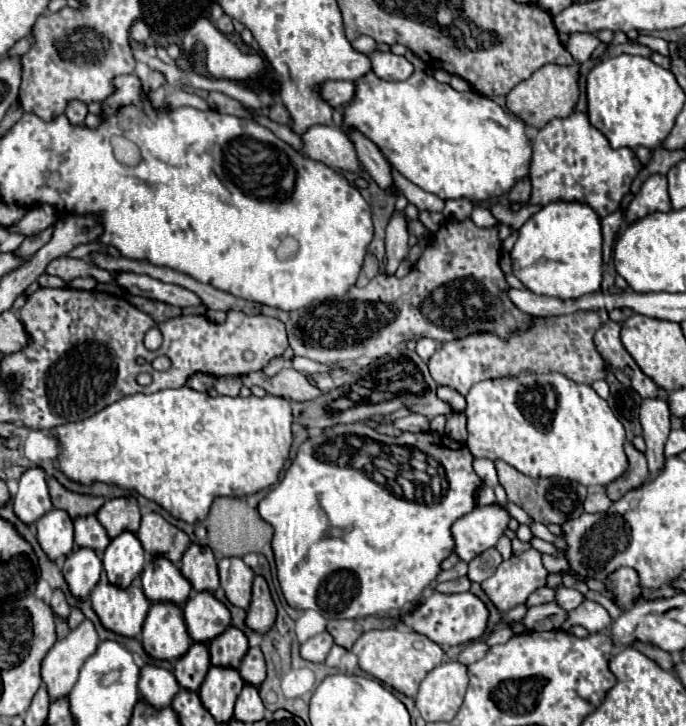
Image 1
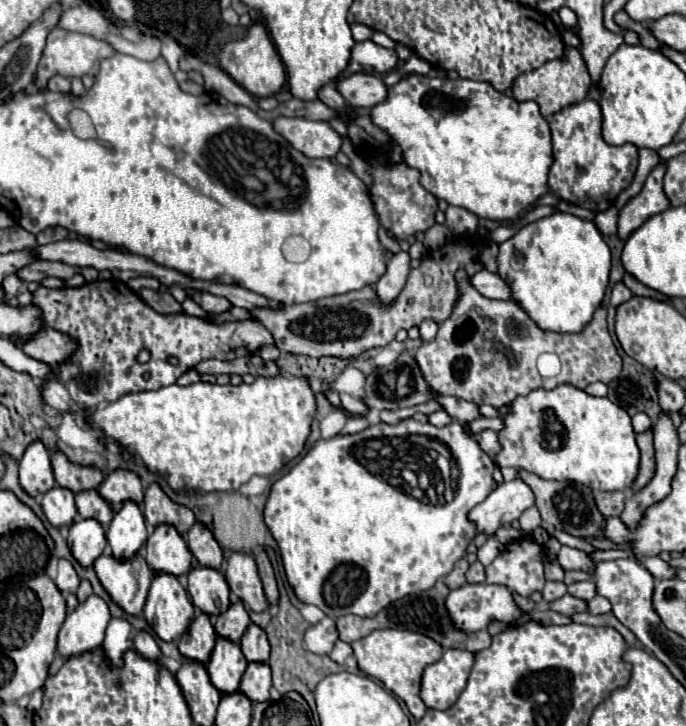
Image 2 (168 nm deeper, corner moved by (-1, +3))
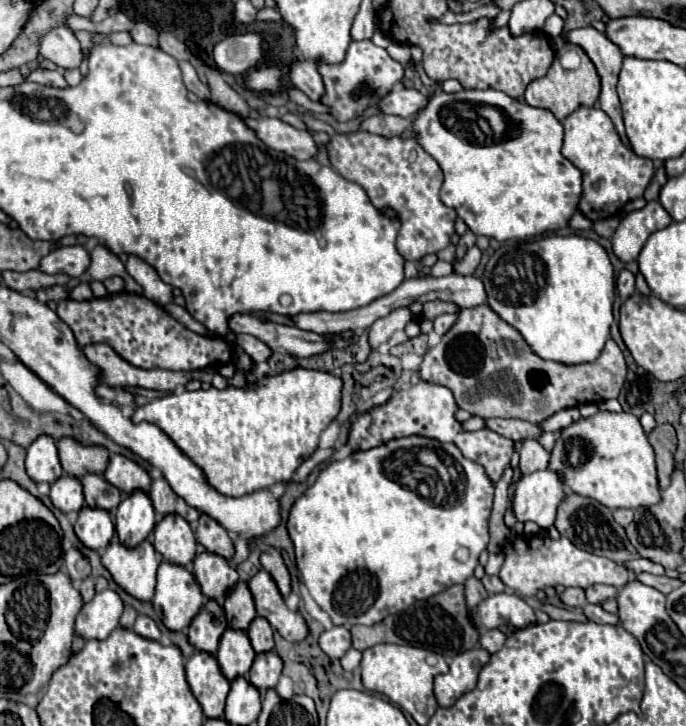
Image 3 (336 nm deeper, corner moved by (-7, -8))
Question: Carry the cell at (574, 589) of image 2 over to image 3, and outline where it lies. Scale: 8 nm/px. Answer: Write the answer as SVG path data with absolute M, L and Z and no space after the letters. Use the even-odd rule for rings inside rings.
M592 585L586 589L586 599L590 603L602 603L604 599L610 599L610 597L616 597L616 591L618 587L608 587L608 585Z

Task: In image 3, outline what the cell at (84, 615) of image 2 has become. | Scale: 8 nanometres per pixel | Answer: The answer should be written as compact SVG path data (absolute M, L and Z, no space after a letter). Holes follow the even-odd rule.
M104 589L94 595L92 601L84 603L76 617L76 633L86 639L106 639L120 621L122 599L116 591Z

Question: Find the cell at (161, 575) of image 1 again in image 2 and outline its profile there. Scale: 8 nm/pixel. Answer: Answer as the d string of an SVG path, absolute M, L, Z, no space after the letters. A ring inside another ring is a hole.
M158 526L146 540L146 562L154 572L184 576L192 568L192 554L174 526Z

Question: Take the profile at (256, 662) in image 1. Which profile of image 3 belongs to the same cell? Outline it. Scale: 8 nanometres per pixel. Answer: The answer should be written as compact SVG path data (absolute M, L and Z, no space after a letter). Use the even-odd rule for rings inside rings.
M256 617L250 627L248 627L248 637L252 641L252 647L256 653L266 653L274 649L274 639L272 639L272 627L264 617Z

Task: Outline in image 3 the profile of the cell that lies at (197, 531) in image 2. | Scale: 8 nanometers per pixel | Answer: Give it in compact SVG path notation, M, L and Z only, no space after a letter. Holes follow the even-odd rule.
M204 513L196 523L196 539L204 549L222 555L228 561L234 555L234 543L228 537L228 531L224 531L224 527L220 527L220 523L216 523L214 519L208 519L208 515Z

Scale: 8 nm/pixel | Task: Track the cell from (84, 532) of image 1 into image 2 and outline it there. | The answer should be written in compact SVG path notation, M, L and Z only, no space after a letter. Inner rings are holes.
M86 490L86 492L76 494L76 508L78 508L80 518L98 520L104 528L110 524L112 516L114 516L110 506L104 502L104 498L100 498L100 494L96 490Z

